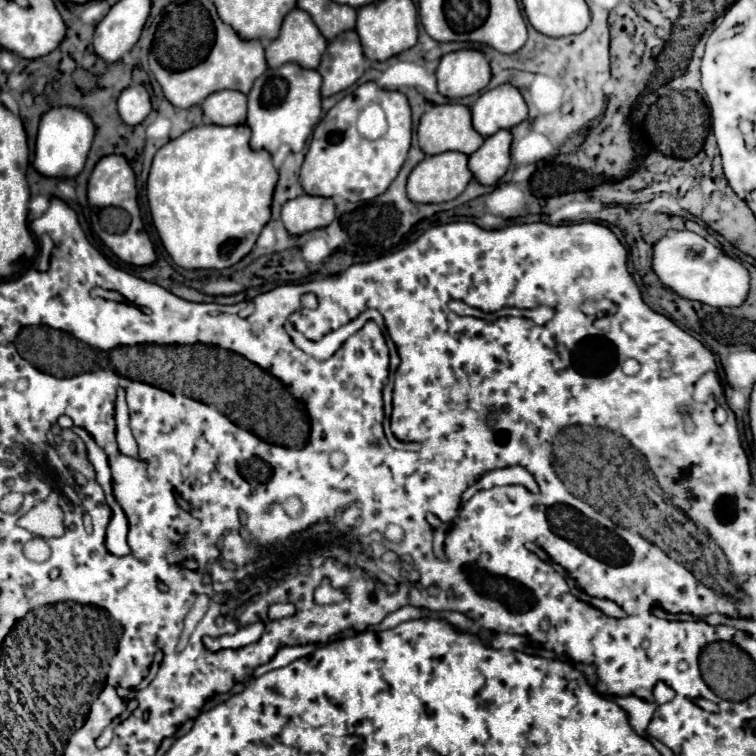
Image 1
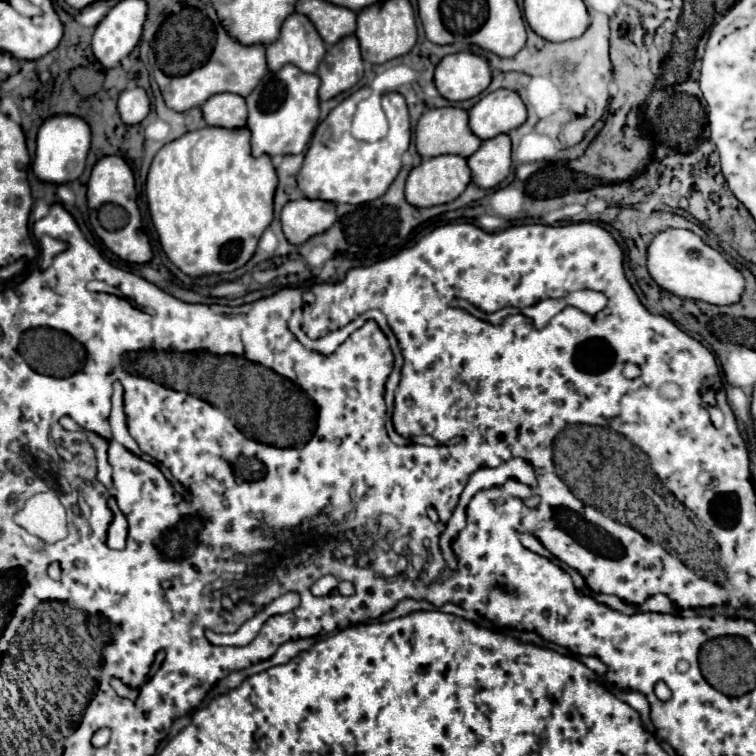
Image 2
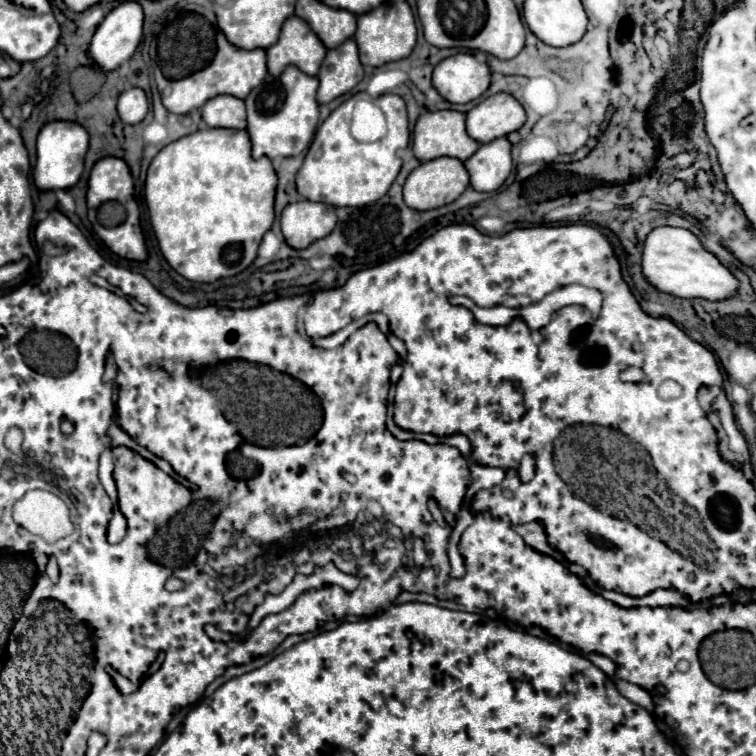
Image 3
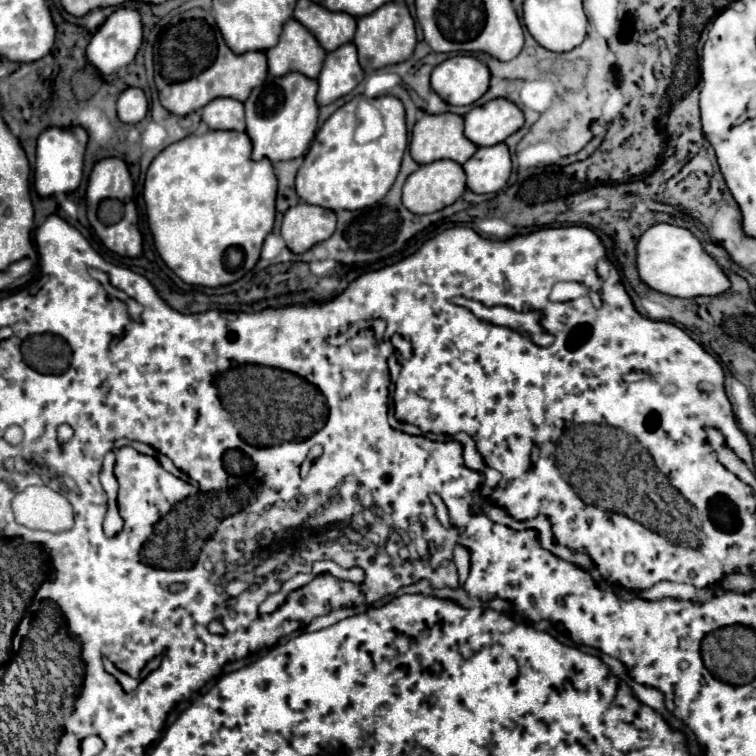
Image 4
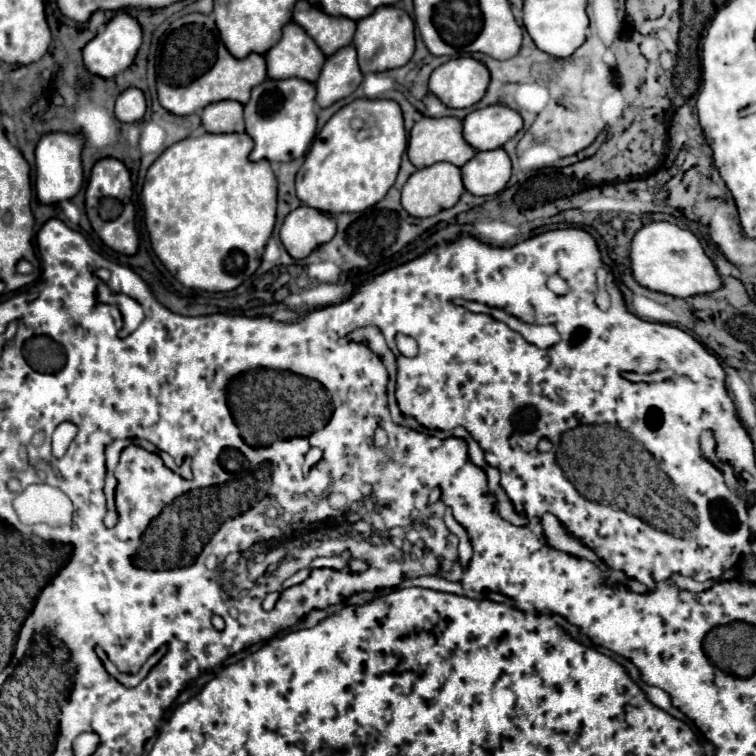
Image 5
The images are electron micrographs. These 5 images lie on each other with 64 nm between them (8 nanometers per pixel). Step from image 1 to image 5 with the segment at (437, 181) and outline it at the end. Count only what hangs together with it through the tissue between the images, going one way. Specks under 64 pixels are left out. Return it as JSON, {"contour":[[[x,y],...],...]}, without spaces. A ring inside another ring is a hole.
{"contour":[[[436,162],[432,166],[416,170],[408,178],[408,182],[402,188],[402,206],[408,214],[426,218],[426,216],[438,214],[444,208],[452,208],[458,202],[458,198],[462,196],[462,192],[464,192],[464,182],[462,182],[460,168],[450,162]]]}

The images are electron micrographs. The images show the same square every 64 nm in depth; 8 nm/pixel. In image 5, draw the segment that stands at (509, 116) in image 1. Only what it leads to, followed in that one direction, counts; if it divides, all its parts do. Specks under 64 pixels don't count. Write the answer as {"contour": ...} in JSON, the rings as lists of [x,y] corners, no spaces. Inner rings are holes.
{"contour":[[[492,104],[478,108],[464,118],[464,140],[474,150],[500,148],[522,128],[522,116],[504,106]]]}

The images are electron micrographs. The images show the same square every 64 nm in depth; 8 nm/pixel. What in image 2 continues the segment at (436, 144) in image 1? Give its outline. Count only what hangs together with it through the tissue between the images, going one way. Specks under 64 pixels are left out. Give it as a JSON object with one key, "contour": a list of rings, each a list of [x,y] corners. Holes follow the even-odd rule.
{"contour":[[[456,106],[430,108],[416,126],[416,150],[422,158],[440,154],[472,156],[482,140],[468,126],[468,112]]]}

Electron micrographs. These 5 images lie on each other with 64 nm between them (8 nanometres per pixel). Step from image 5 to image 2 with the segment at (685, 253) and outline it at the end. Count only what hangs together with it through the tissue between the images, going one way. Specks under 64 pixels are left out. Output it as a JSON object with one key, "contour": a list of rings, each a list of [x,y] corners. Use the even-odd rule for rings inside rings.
{"contour":[[[668,228],[660,232],[648,246],[648,272],[664,290],[680,298],[704,300],[716,306],[736,304],[746,286],[742,272],[690,230]]]}

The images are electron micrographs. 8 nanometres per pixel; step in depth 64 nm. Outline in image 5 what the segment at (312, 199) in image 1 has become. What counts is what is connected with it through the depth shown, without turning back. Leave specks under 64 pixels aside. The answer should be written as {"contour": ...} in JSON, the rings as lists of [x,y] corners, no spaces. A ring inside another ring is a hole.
{"contour":[[[298,206],[282,224],[280,240],[288,254],[296,260],[306,258],[316,246],[332,240],[336,234],[336,220],[332,214],[310,206]]]}

